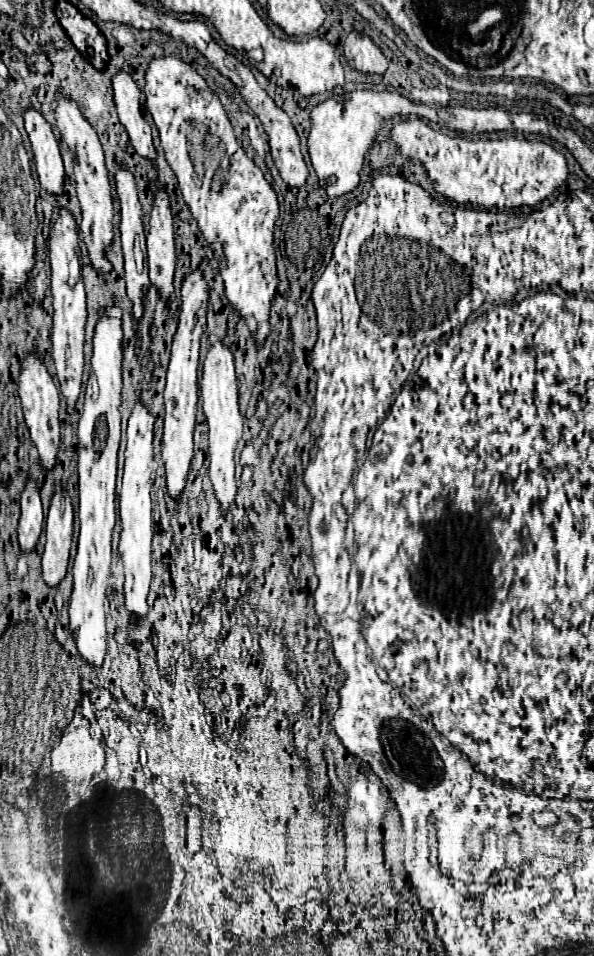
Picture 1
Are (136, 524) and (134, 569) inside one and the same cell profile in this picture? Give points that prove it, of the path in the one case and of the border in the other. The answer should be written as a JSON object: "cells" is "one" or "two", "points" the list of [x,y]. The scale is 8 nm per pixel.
{"cells":"one","points":[[136,547]]}

